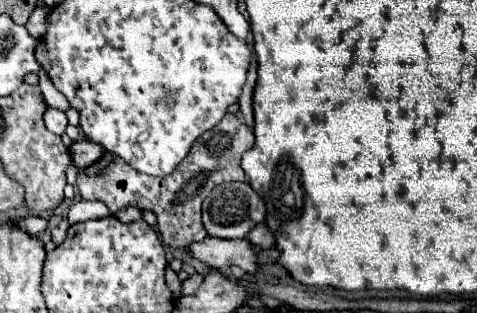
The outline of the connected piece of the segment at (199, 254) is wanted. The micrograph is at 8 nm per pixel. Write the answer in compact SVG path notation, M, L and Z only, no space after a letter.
M205 237L205 241L189 247L191 255L217 271L227 271L231 265L241 267L245 273L257 273L259 263L253 245L247 239L219 239Z

